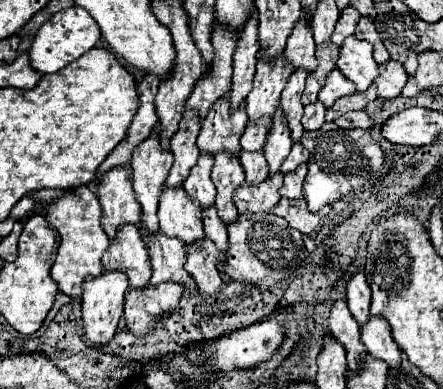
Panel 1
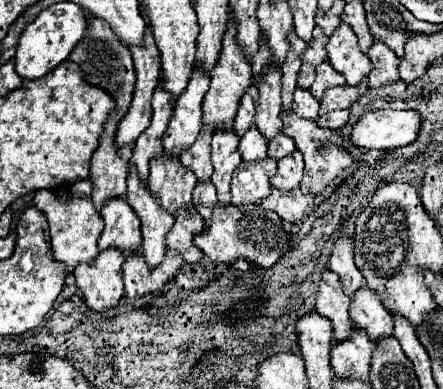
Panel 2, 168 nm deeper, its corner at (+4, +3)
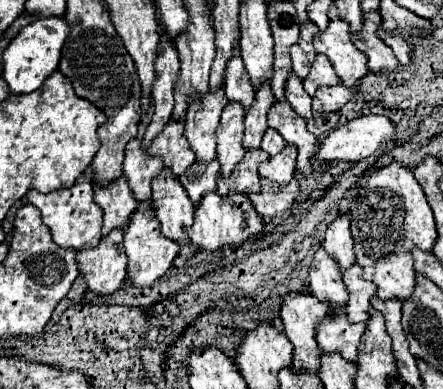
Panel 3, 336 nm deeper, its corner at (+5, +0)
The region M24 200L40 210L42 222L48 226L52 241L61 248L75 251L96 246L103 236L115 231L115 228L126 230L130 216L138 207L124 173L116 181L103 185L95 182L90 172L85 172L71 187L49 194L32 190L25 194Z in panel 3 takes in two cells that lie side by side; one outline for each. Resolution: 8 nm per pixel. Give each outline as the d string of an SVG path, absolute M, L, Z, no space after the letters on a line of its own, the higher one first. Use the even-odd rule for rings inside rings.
M85 172L71 187L55 190L49 194L42 194L36 190L25 194L25 202L33 204L40 210L42 222L48 226L52 241L61 248L72 248L78 251L86 246L94 247L103 237L101 233L103 210L94 202L93 181L90 172Z
M124 173L110 184L103 185L93 181L94 202L103 210L102 236L119 228L126 230L126 225L138 203L133 199L132 190Z

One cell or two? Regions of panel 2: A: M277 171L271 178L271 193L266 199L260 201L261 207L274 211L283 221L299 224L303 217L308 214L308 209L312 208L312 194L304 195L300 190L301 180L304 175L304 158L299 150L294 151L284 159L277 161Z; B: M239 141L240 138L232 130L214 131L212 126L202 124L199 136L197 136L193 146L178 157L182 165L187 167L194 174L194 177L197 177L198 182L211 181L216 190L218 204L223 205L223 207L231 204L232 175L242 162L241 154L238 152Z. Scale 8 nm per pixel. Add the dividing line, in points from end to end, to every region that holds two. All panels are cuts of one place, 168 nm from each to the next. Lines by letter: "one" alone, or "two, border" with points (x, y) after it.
A: two, border (272, 188), (275, 187), (280, 190), (299, 188)
B: two, border (214, 131), (211, 134), (210, 142), (210, 160), (212, 165), (210, 180)

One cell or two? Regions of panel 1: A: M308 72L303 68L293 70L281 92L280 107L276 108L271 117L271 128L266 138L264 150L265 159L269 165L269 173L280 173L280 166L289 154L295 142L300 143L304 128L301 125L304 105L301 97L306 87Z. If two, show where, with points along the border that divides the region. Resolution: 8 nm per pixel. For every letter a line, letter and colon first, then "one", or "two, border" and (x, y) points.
A: two, border (281, 106), (287, 125), (293, 143)

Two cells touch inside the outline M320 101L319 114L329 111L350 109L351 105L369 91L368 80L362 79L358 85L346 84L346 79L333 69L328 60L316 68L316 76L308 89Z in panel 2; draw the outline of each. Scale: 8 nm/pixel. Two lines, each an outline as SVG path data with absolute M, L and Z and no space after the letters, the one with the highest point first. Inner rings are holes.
M326 60L317 66L313 85L311 85L308 91L311 92L315 99L321 101L325 90L342 85L346 85L345 77L342 76L342 73L335 71L328 60Z
M362 79L358 85L349 84L330 87L325 90L322 100L320 101L319 114L325 115L329 111L350 109L351 105L362 97L365 92L369 91L368 80Z

